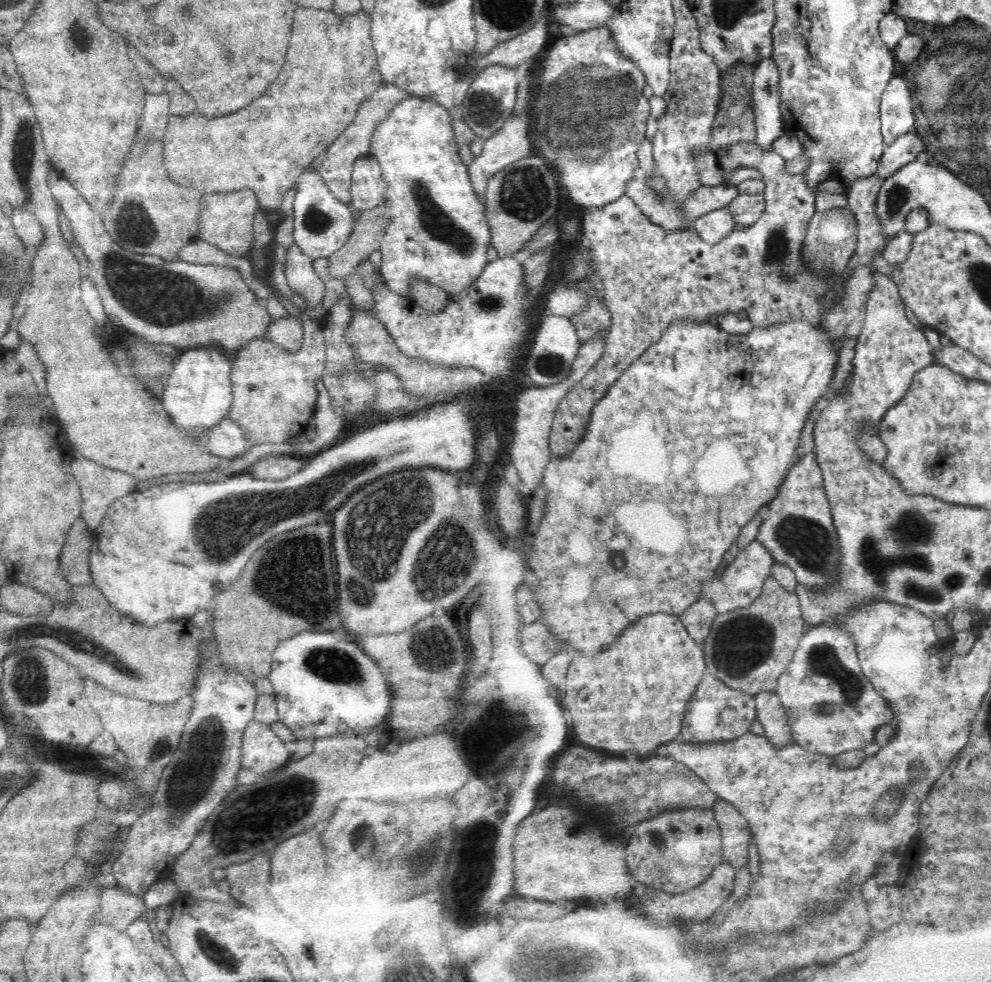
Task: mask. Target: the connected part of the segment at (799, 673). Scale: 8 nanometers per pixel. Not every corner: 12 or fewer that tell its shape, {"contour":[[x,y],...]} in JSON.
{"contour":[[806,630],[775,693],[793,744],[864,749],[892,707],[852,635]]}

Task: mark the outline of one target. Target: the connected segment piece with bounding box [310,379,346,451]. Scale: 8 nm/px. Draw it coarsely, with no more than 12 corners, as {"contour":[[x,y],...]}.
{"contour":[[318,379],[312,450],[323,451],[346,426],[332,410],[323,381]]}

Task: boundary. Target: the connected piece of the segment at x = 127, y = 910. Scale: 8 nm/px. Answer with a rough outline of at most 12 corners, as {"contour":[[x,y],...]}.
{"contour":[[102,887],[94,918],[126,930],[146,914],[143,897]]}

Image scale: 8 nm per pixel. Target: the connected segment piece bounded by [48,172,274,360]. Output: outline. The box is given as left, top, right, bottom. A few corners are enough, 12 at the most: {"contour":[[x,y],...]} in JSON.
{"contour":[[50,172],[109,319],[230,360],[274,320],[238,269],[123,249]]}

